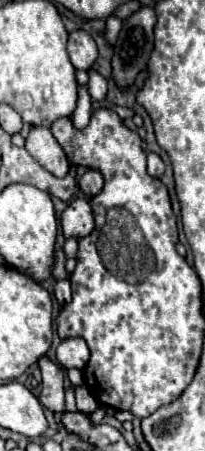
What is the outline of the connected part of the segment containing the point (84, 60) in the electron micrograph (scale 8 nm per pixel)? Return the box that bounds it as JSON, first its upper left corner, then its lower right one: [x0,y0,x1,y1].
[68,30,98,70]

